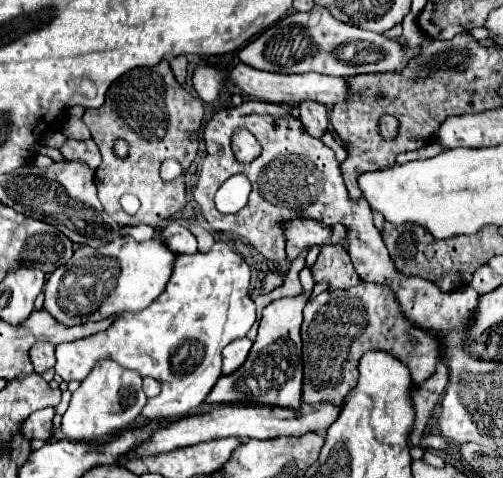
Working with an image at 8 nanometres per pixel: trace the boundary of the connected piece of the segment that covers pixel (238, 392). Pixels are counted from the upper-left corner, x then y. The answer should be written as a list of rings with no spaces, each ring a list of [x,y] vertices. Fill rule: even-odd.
[[[309,294],[295,298],[281,298],[263,308],[263,318],[259,322],[259,334],[253,342],[253,348],[241,368],[233,374],[221,376],[209,398],[203,404],[243,404],[243,406],[289,406],[291,410],[301,410],[301,382],[303,382],[303,362],[301,362],[301,322],[303,322],[303,306],[309,299]],[[255,354],[255,362],[253,362]],[[293,368],[293,370],[287,370]],[[277,384],[277,386],[271,386]]]

